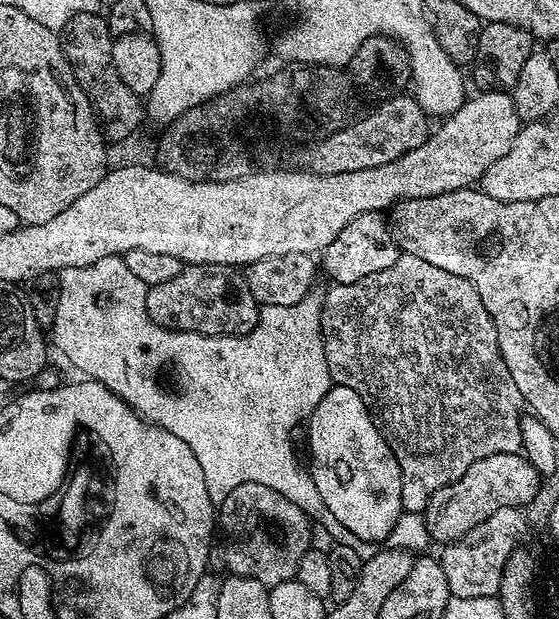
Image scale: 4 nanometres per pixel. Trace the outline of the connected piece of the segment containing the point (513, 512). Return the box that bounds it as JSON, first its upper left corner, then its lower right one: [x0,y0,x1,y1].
[440,507,526,598]

